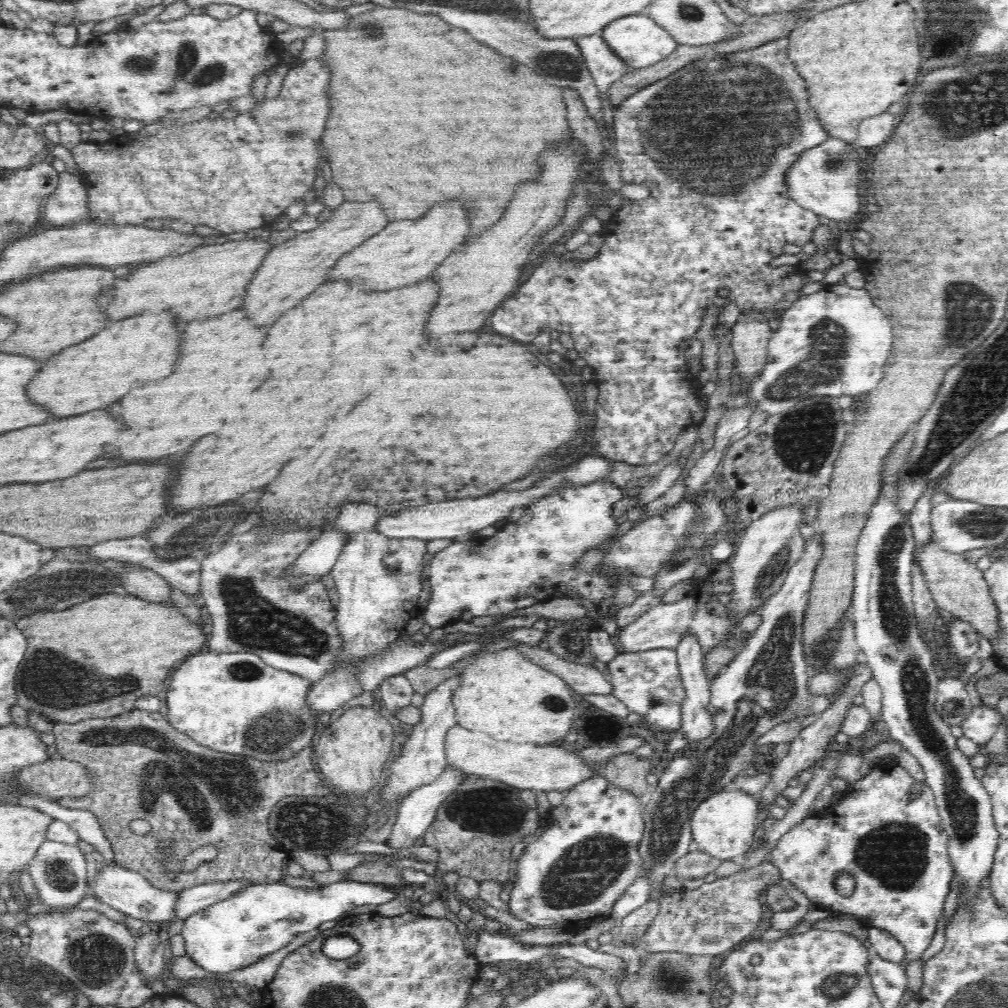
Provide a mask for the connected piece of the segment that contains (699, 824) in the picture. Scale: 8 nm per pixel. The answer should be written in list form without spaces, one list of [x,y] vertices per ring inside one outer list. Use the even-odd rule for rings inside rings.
[[[732,787],[722,792],[710,795],[698,808],[691,820],[692,838],[697,849],[708,853],[720,860],[740,860],[748,850],[754,832],[758,826],[756,818],[761,809],[761,796],[747,794]]]

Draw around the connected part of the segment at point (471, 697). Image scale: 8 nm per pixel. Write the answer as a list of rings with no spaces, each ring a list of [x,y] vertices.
[[[518,649],[482,653],[459,672],[461,683],[452,695],[458,725],[516,744],[550,746],[566,738],[578,697],[558,675],[536,665]]]

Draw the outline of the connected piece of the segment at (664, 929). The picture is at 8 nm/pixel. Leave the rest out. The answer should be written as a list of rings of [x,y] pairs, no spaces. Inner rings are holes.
[[[769,859],[726,878],[718,877],[711,884],[704,883],[697,890],[669,890],[658,901],[658,916],[633,946],[648,953],[680,952],[720,958],[732,950],[735,944],[751,938],[750,934],[758,928],[762,918],[759,896],[770,886],[778,885],[780,880],[780,871]]]

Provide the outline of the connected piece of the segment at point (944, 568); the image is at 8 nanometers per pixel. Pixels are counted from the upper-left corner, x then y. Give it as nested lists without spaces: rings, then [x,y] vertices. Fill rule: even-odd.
[[[934,542],[916,547],[913,557],[926,576],[928,590],[938,608],[947,610],[953,618],[971,624],[980,636],[989,641],[1002,632],[1002,627],[998,625],[998,607],[989,593],[989,586],[977,563],[968,562],[960,553],[949,553]]]

